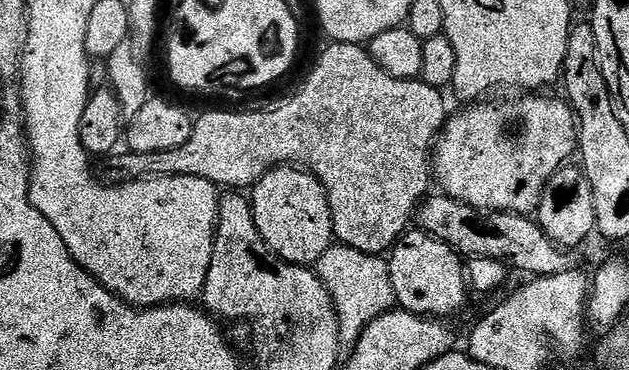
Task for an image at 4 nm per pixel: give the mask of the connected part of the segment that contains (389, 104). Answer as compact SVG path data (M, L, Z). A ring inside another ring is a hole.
M336 42L327 46L331 47L324 49L303 88L280 107L271 107L268 111L207 111L194 120L189 141L177 145L177 149L157 153L137 153L127 149L124 155L115 153L104 158L103 182L114 185L162 175L196 175L223 189L247 189L267 172L294 165L319 178L329 201L335 239L342 246L361 249L361 253L386 256L412 226L420 204L432 190L433 148L449 118L444 92L420 78L389 77L389 73L373 61L366 46Z

